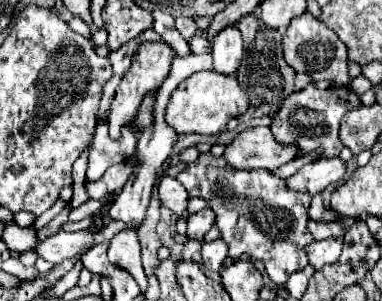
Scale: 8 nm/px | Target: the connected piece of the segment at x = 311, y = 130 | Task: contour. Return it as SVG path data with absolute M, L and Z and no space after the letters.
M313 82L293 92L281 106L281 110L273 116L271 132L279 142L295 142L301 152L309 152L315 148L323 148L325 156L337 156L343 150L343 142L339 138L339 126L347 112L355 110L355 106L361 106L359 96L349 86L331 86L327 90L319 90Z

